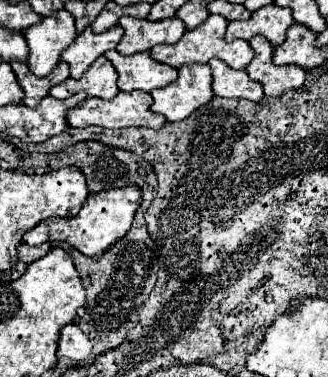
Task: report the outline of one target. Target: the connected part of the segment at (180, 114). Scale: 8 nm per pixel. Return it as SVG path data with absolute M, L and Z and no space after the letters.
M183 65L179 67L179 77L165 89L153 89L153 113L161 113L167 121L181 121L189 117L195 109L201 105L207 105L213 99L213 89L211 89L211 69L209 65Z

